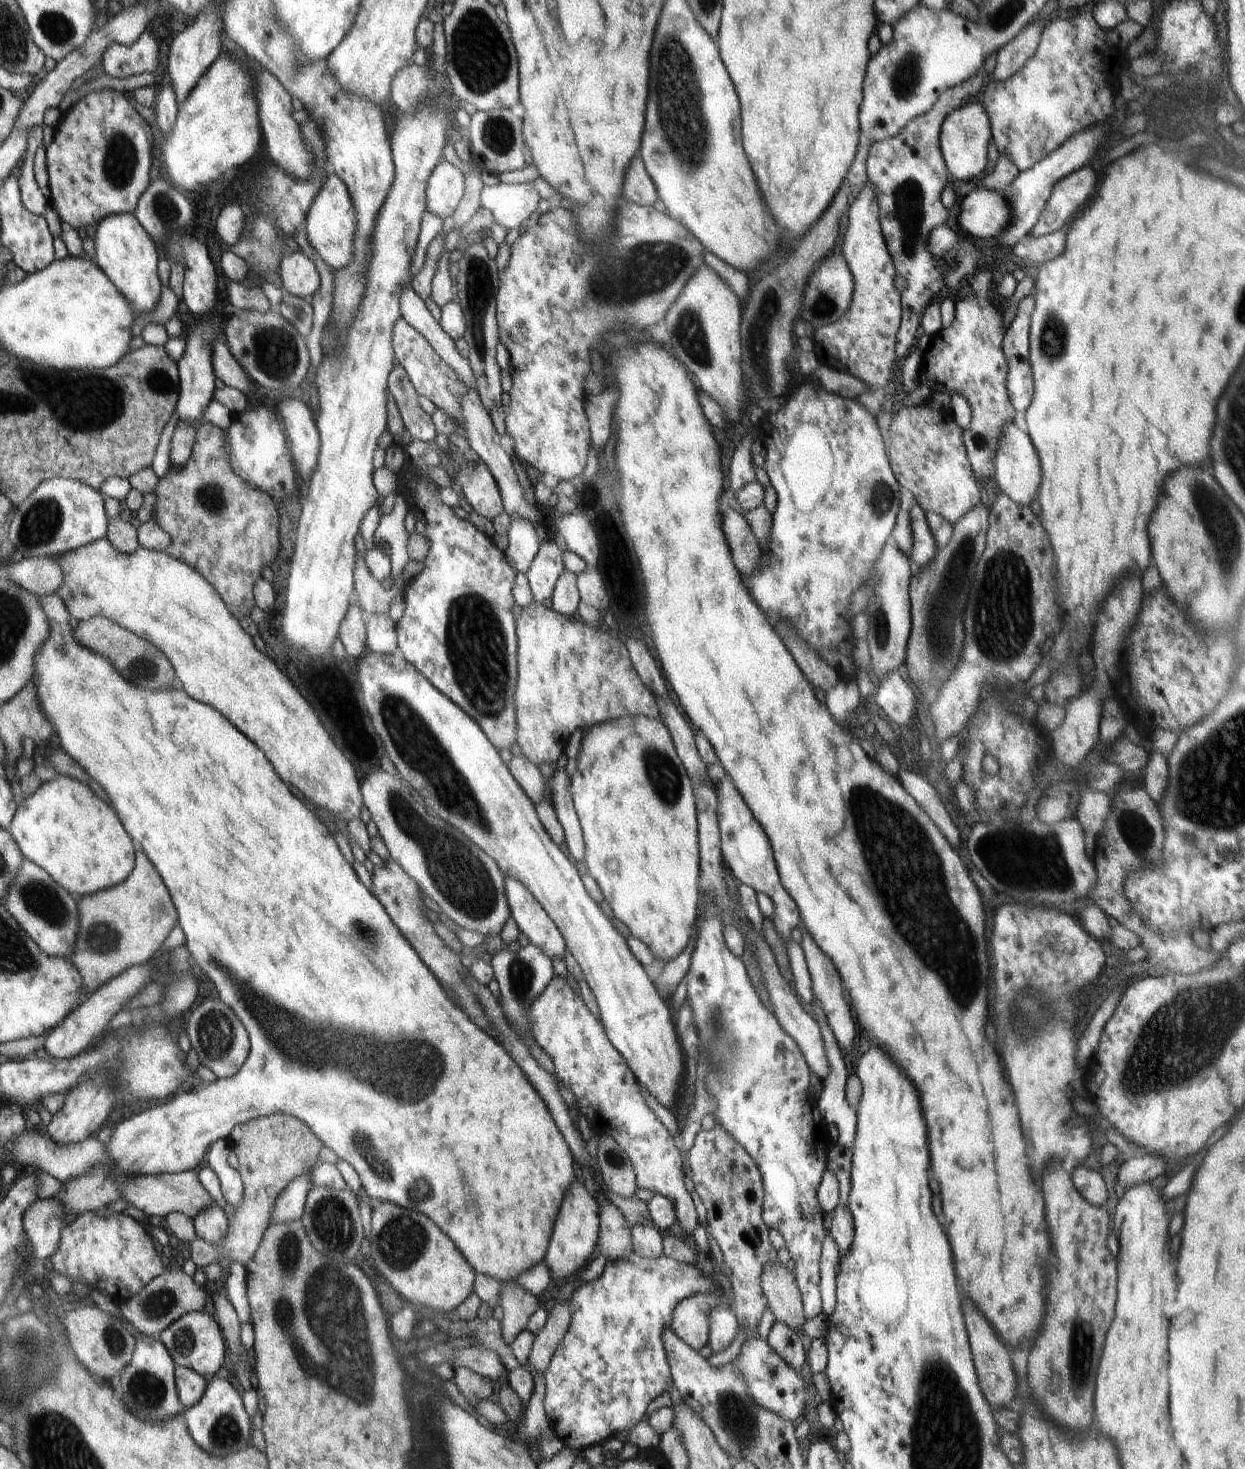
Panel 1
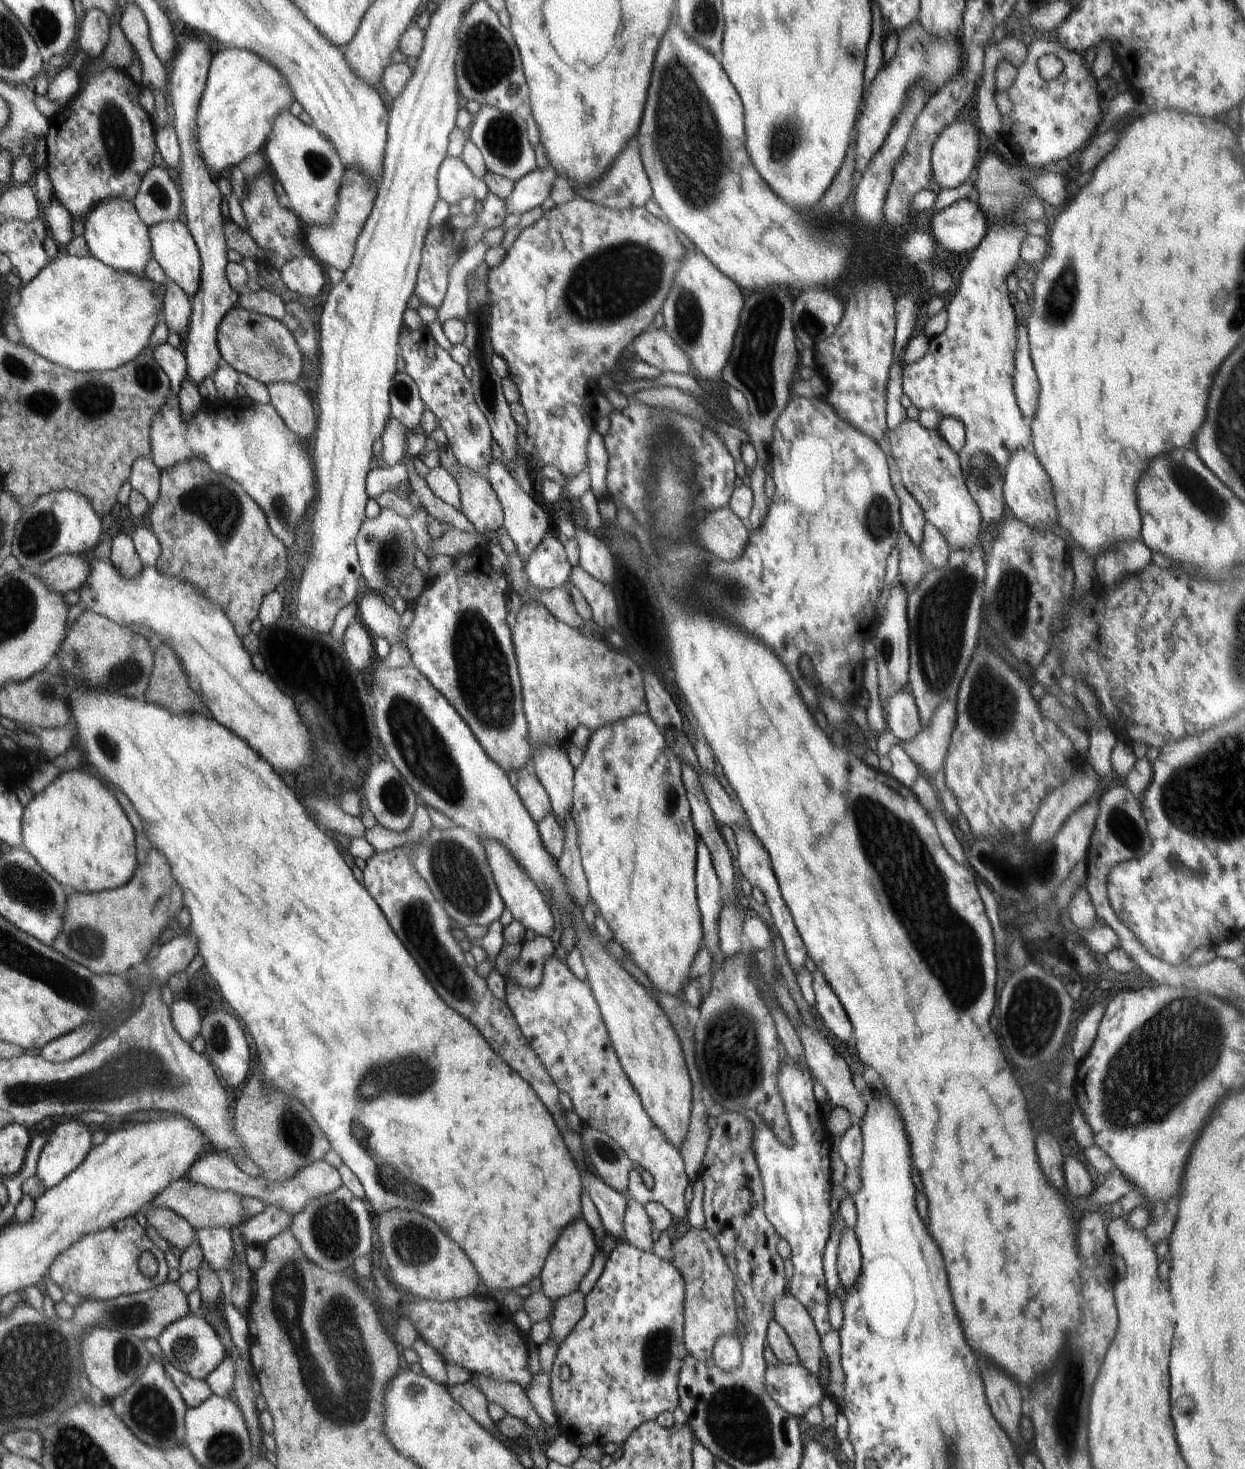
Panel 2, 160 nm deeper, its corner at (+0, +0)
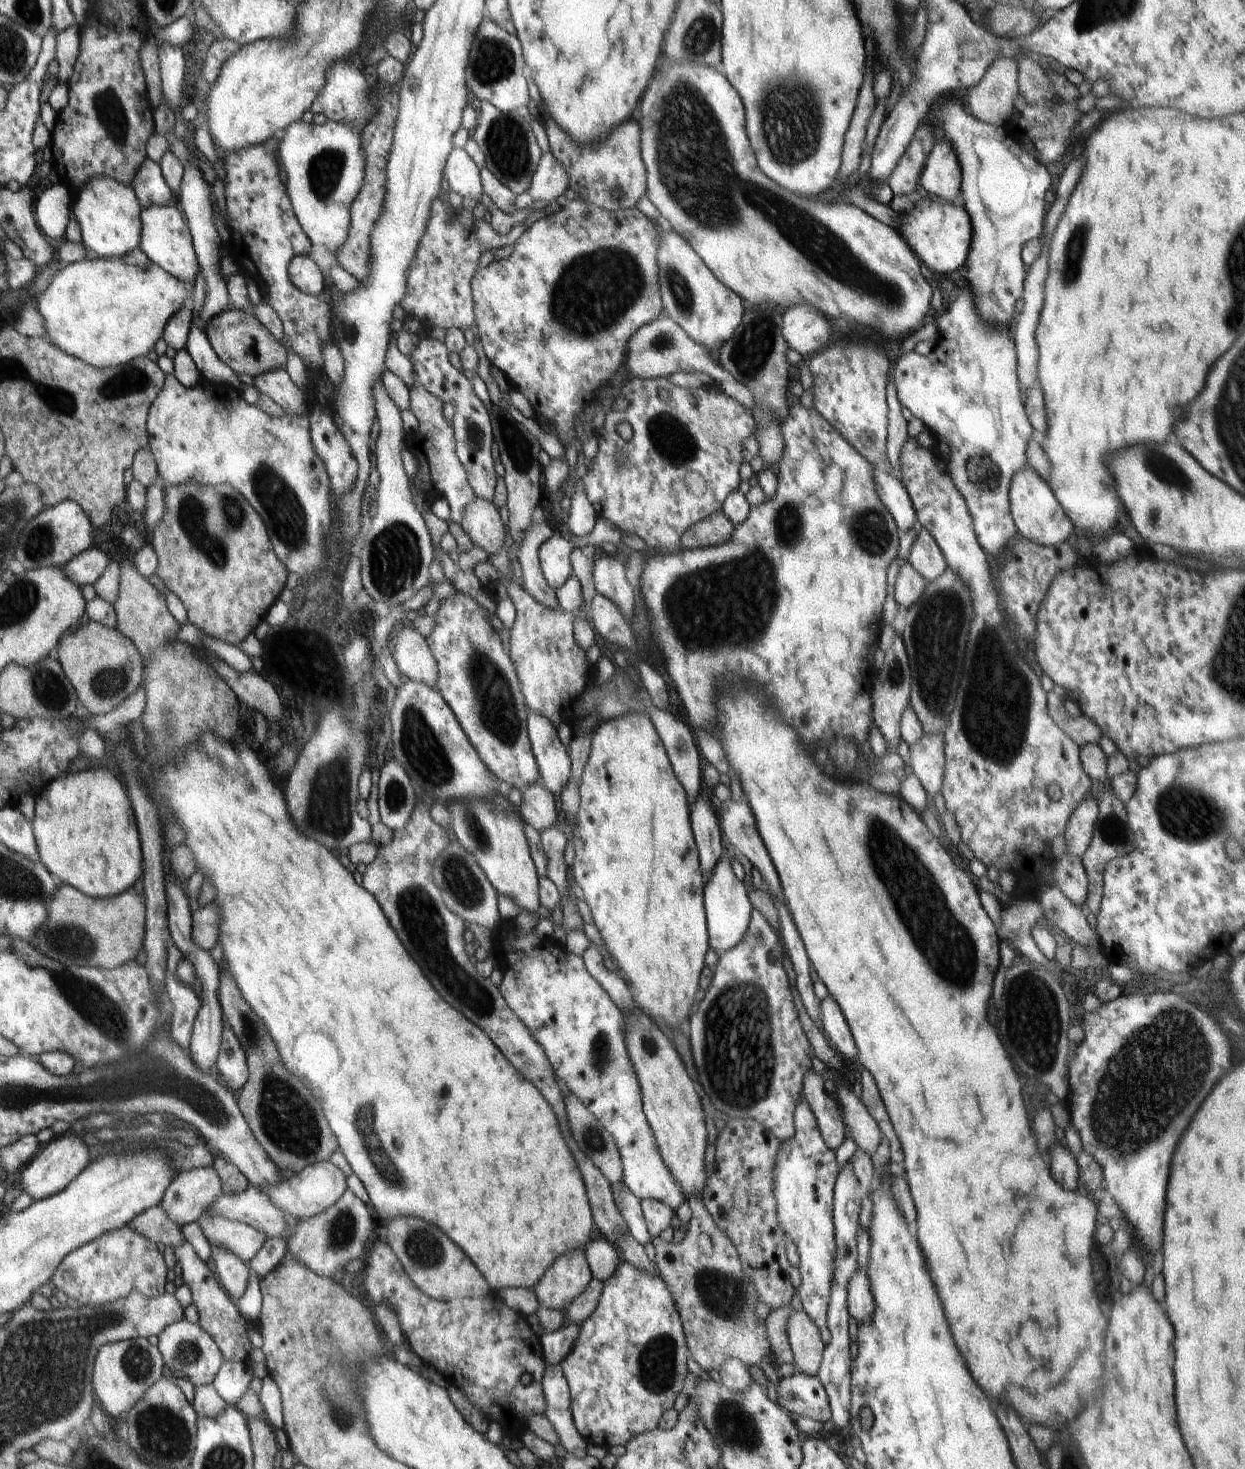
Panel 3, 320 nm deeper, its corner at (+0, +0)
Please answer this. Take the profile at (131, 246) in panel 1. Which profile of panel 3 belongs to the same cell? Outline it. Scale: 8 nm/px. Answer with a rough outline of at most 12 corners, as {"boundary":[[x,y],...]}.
{"boundary":[[96,175],[72,194],[82,243],[98,258],[139,248],[131,186]]}

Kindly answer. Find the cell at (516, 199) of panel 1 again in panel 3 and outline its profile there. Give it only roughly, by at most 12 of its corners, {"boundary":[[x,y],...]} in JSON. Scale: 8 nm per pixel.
{"boundary":[[543,152],[527,193],[555,200],[569,188],[563,164]]}

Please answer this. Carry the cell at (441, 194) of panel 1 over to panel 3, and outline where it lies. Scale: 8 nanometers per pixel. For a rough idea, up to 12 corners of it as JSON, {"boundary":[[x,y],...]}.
{"boundary":[[463,147],[445,162],[450,190],[480,202],[483,193],[476,163]]}

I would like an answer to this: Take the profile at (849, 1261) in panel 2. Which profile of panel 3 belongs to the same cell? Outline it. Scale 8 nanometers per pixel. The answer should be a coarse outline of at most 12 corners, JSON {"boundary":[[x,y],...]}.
{"boundary":[[859,1268],[847,1288],[849,1318],[866,1324],[874,1314],[867,1274]]}

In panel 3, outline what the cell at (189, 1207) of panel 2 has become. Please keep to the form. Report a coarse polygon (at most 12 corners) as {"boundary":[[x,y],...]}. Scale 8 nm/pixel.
{"boundary":[[254,1185],[222,1195],[204,1212],[290,1237],[300,1218]]}

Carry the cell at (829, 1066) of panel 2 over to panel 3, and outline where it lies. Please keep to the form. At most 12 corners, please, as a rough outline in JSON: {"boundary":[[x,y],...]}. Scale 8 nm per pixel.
{"boundary":[[840,1083],[847,1136],[871,1156],[883,1132],[865,1104]]}

